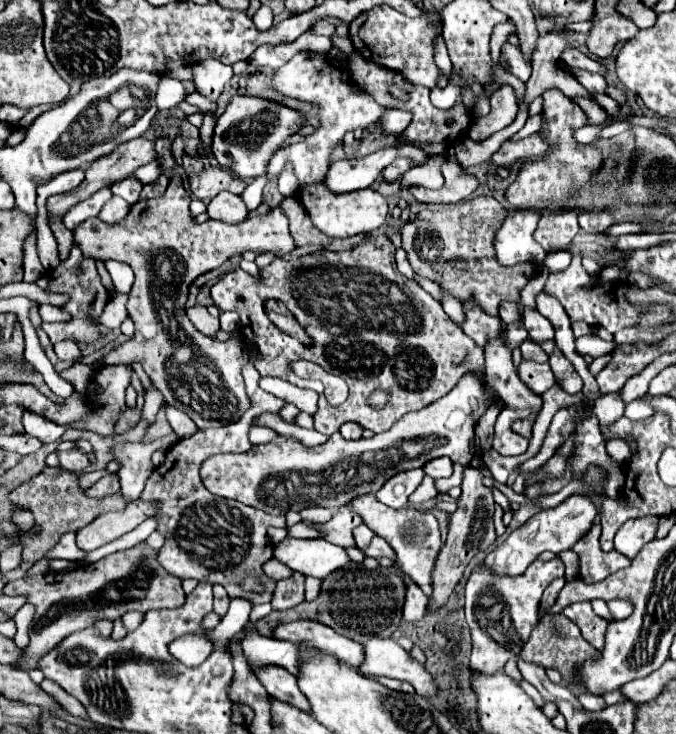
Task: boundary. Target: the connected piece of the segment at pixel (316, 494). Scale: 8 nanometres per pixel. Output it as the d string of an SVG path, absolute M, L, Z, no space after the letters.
M468 372L446 396L422 410L404 414L390 430L372 438L344 440L340 432L334 432L324 444L306 448L292 438L280 436L280 440L254 446L244 454L214 454L202 464L200 476L216 496L244 502L274 516L290 510L300 512L308 506L340 508L354 496L378 492L396 472L420 468L432 458L448 456L453 463L469 464L474 457L474 427L488 404L488 384L480 374Z

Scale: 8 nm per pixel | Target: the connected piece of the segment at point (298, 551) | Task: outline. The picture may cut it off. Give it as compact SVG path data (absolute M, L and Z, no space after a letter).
M286 536L280 544L274 546L274 558L292 570L316 578L326 578L334 570L352 562L342 546L336 546L324 538L302 540L292 536Z

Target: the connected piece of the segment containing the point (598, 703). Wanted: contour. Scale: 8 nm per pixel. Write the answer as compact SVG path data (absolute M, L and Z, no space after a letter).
M582 694L582 696L578 696L578 700L586 710L598 710L598 708L606 706L606 702L600 696L592 696L592 694Z

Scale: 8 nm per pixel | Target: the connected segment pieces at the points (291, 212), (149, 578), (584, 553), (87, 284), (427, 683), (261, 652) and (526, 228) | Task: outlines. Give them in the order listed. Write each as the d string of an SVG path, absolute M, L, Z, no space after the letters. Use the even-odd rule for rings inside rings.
M286 196L280 202L282 212L286 214L286 218L290 220L290 234L296 240L296 252L284 258L298 258L302 254L310 254L310 252L318 252L318 250L350 250L356 248L358 242L362 242L366 238L366 234L356 234L350 238L330 238L326 234L322 234L308 218L304 206L300 202L296 202L292 196Z
M142 544L110 554L94 564L78 566L76 570L48 572L30 580L20 578L8 582L4 594L28 594L28 602L36 606L36 616L30 624L30 644L22 650L18 670L28 670L32 664L38 664L38 660L52 652L66 636L92 626L96 620L116 620L130 610L178 608L186 600L180 578L162 572L156 562L156 550Z
M594 524L594 528L590 528L590 532L586 536L582 536L582 540L578 540L578 544L574 544L574 552L580 558L580 578L586 584L600 582L606 576L610 576L612 572L618 572L632 564L632 560L628 556L624 556L616 550L604 552L600 548L598 534L600 534L600 526Z
M72 244L70 256L68 256L56 270L48 272L46 278L48 278L48 288L46 288L48 292L62 292L62 294L68 292L70 300L68 300L68 304L64 306L64 310L72 316L72 320L68 320L68 322L54 322L54 324L44 322L41 324L42 330L48 334L50 342L52 342L52 344L62 342L62 340L86 342L86 344L96 342L96 340L102 336L100 330L98 330L98 328L100 328L98 318L100 318L104 306L108 304L108 298L110 298L108 290L102 286L100 276L98 276L98 272L96 272L96 260L94 260L94 258L84 258L84 256L82 256L82 250L80 250L76 244ZM76 264L80 264L80 266L84 268L82 274L76 274Z
M372 636L364 648L364 662L360 666L362 672L370 676L386 676L410 682L418 694L432 696L436 692L432 676L426 668L416 662L402 646L398 646L392 638Z
M246 632L242 638L242 648L248 658L250 668L262 664L278 664L292 674L298 674L298 648L296 644L282 642L276 638L266 638L256 632Z
M534 210L508 212L508 220L496 234L496 256L504 266L512 266L516 262L526 260L544 260L546 252L532 238L538 218L540 216Z

